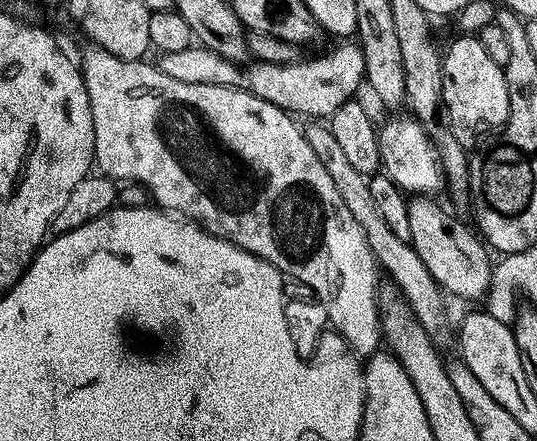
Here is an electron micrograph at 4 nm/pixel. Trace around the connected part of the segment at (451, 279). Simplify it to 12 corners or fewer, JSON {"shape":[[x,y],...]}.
{"shape":[[431,197],[406,204],[411,247],[448,296],[482,300],[489,248]]}

